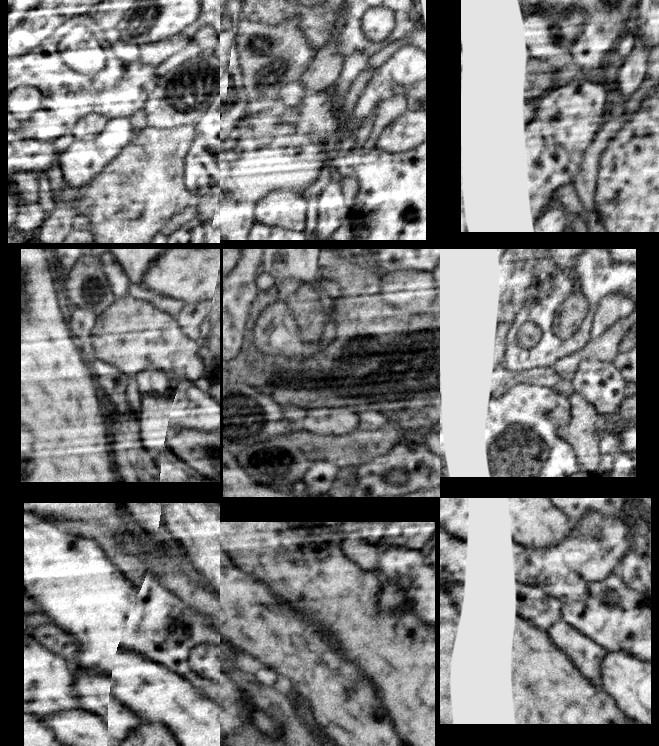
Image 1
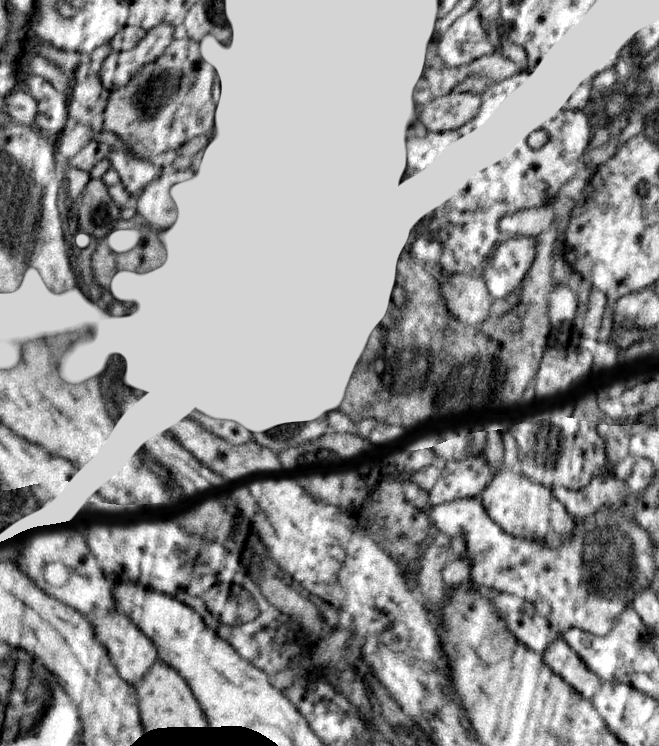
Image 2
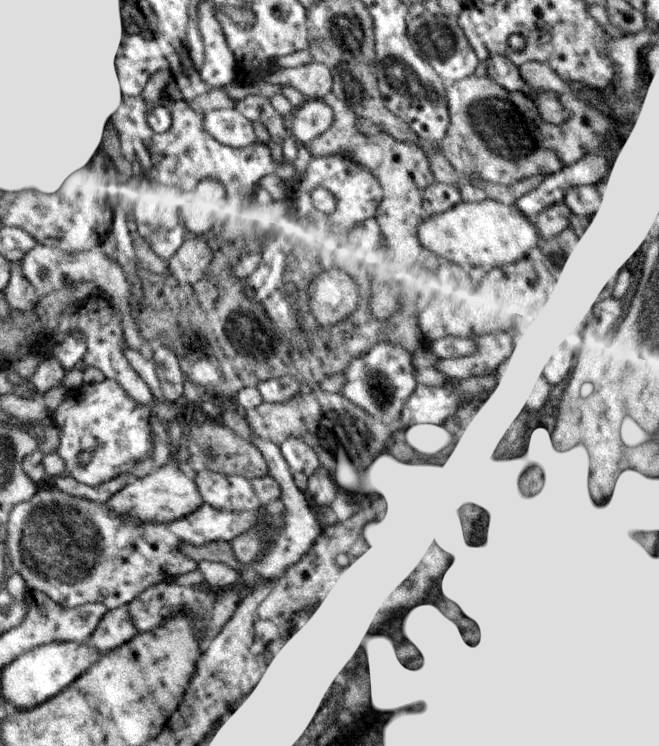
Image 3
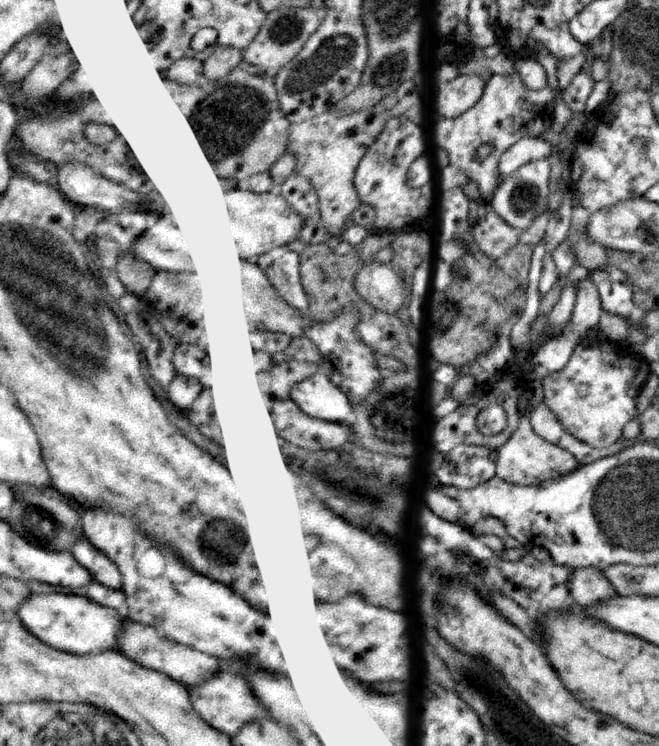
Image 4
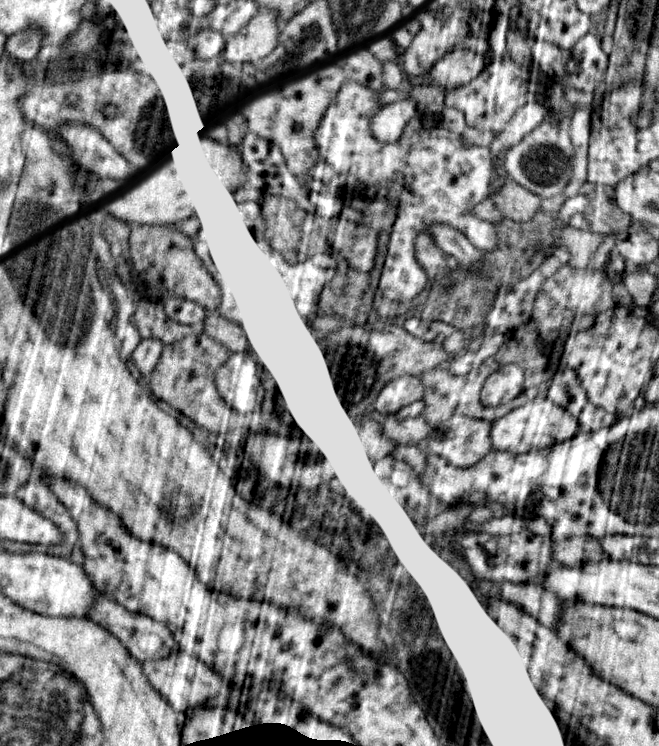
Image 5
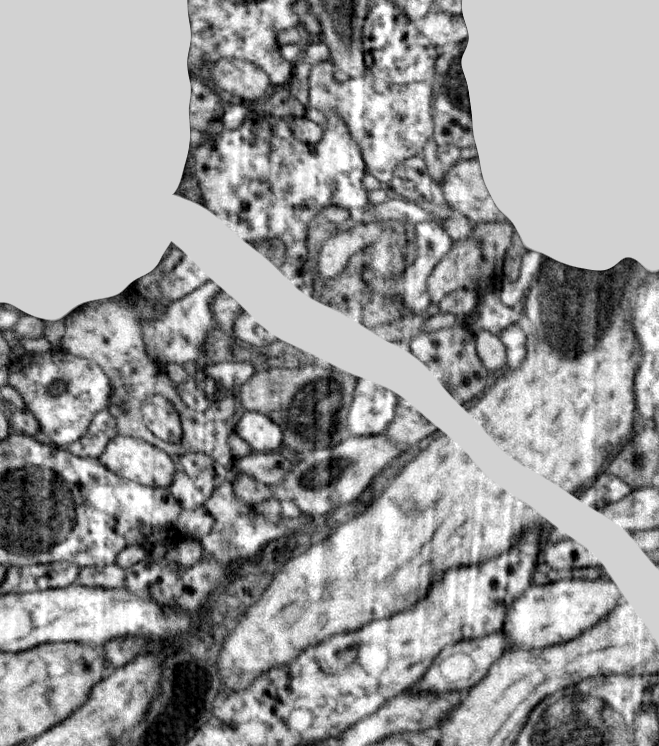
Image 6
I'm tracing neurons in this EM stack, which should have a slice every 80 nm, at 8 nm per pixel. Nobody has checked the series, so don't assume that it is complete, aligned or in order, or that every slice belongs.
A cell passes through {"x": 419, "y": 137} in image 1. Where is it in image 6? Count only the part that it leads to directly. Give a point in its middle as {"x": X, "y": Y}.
{"x": 245, "y": 80}

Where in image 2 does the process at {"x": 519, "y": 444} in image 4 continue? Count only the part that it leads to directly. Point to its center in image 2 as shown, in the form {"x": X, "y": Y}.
{"x": 522, "y": 508}

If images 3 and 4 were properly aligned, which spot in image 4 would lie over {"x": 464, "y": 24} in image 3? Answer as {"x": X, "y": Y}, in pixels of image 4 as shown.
{"x": 256, "y": 14}

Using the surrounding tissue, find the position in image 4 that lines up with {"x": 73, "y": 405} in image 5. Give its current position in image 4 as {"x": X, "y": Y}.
{"x": 109, "y": 449}

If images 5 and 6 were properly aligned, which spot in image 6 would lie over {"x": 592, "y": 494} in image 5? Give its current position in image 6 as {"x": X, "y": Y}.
{"x": 78, "y": 526}

